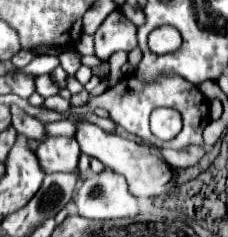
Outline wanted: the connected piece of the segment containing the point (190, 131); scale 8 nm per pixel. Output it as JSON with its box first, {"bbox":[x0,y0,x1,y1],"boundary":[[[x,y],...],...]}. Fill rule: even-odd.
{"bbox":[76,74,210,150],"boundary":[[[126,74],[114,88],[108,88],[104,94],[92,98],[88,102],[88,106],[84,108],[76,108],[76,114],[82,114],[82,112],[94,112],[96,108],[106,108],[110,118],[122,126],[126,132],[142,138],[144,142],[150,142],[154,144],[156,148],[174,148],[174,150],[186,150],[188,146],[200,146],[204,148],[204,140],[202,140],[202,132],[206,128],[206,124],[210,122],[210,110],[208,110],[208,98],[190,82],[186,82],[184,78],[180,76],[162,76],[160,80],[156,82],[138,82],[134,78],[134,74]],[[158,106],[170,106],[170,108],[176,108],[180,114],[182,114],[182,120],[184,120],[184,130],[176,136],[176,140],[168,140],[168,142],[162,142],[162,140],[156,140],[152,132],[148,132],[148,116],[154,108]]]}

